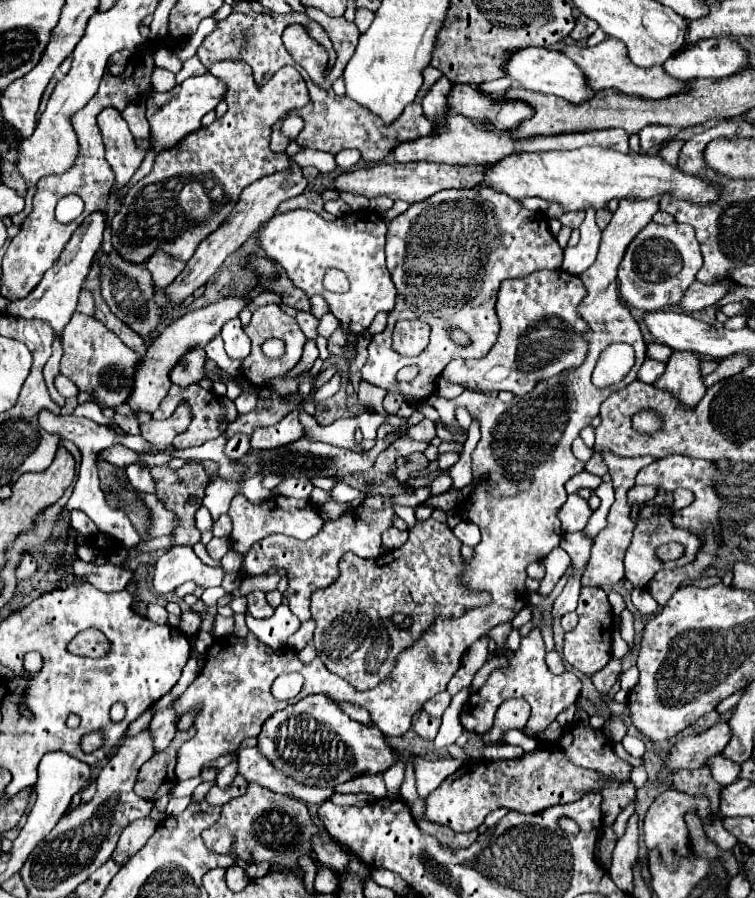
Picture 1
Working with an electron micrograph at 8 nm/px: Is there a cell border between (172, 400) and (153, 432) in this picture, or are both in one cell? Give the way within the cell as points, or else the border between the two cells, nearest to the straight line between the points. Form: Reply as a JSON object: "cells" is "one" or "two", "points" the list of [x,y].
{"cells":"two","points":[[152,420],[158,421],[169,418],[182,402],[187,402],[188,408],[192,412],[192,422]]}

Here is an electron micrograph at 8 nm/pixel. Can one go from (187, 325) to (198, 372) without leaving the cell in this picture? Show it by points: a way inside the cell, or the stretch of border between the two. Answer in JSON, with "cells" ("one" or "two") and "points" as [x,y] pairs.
{"cells":"two","points":[[172,384],[170,378],[172,368],[176,367],[176,364],[186,355],[186,352],[198,346],[204,346]]}

